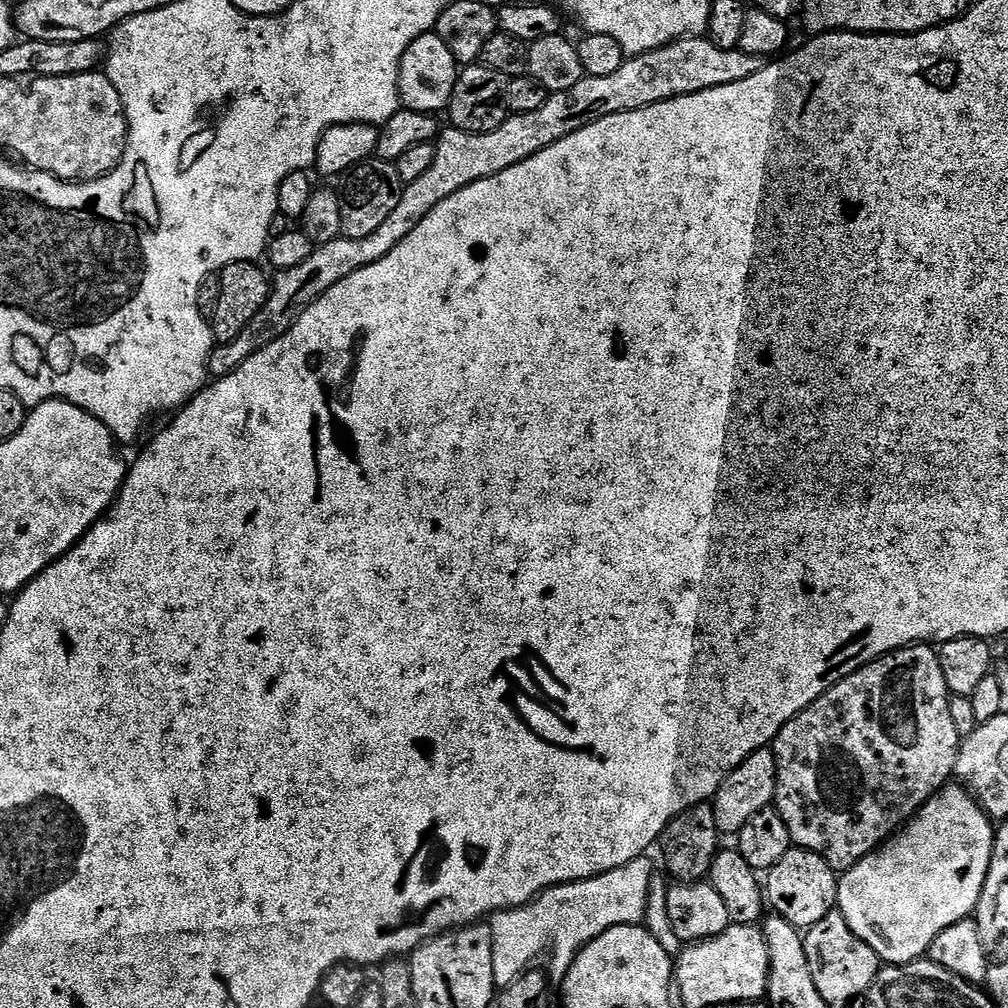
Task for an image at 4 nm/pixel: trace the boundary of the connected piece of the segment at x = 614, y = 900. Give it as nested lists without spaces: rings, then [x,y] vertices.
[[[642,855],[601,876],[559,884],[541,892],[530,904],[495,913],[490,923],[497,989],[513,984],[521,972],[529,971],[535,965],[532,963],[547,952],[552,955],[551,975],[562,978],[585,944],[614,926],[639,925],[652,888],[652,864],[648,859]]]

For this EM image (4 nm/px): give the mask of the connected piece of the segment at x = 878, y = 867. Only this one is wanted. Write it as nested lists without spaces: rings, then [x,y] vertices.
[[[949,782],[935,792],[896,835],[888,837],[876,851],[861,858],[839,877],[836,885],[838,910],[846,918],[850,930],[869,944],[885,965],[911,964],[927,953],[942,930],[975,913],[990,870],[995,837],[993,821],[976,797],[959,783]]]

